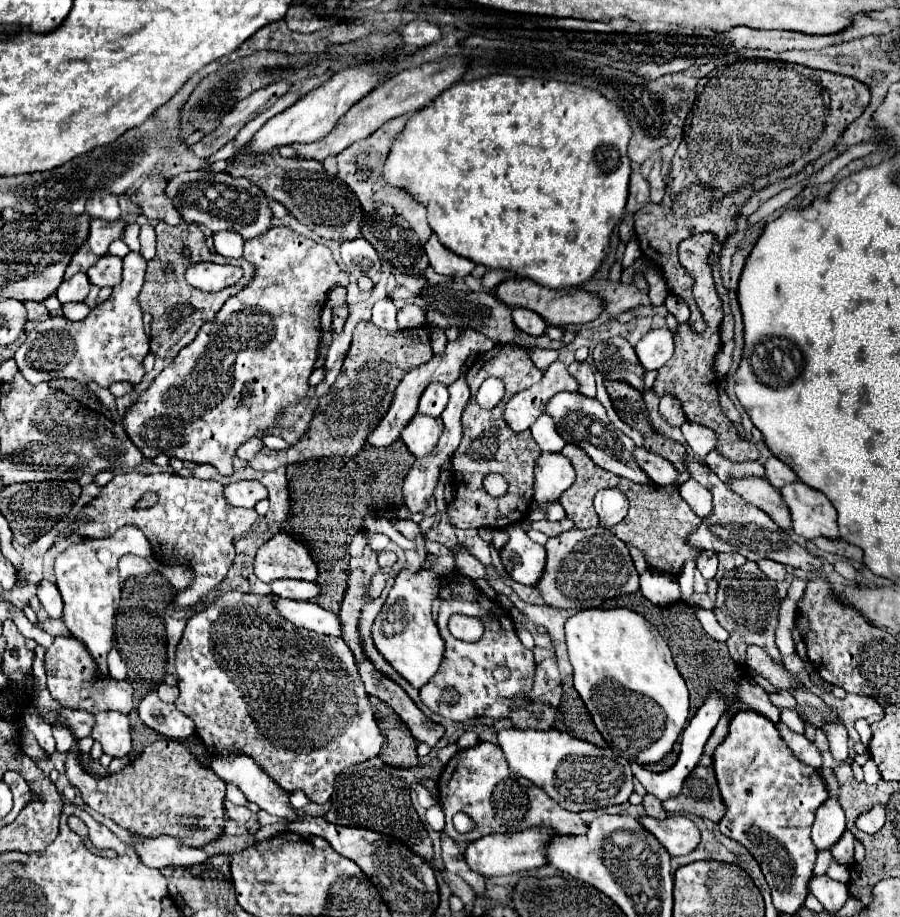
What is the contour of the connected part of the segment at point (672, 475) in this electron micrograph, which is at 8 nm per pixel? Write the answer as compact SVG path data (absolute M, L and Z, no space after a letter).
M637 447L633 451L633 459L645 471L645 475L651 477L651 481L657 481L657 485L677 483L677 469L665 457L649 453L647 449Z

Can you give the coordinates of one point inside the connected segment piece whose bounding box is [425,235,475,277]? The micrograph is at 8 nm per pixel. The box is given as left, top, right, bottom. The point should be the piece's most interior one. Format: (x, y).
(444, 261)

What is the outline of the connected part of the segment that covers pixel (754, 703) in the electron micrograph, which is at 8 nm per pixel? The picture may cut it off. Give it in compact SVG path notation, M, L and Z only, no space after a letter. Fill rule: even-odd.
M749 681L749 683L741 683L741 687L739 687L739 691L737 691L737 697L739 697L739 701L743 701L743 705L753 707L753 709L757 709L761 715L769 717L773 723L779 723L781 709L775 707L775 705L769 701L767 693L765 693L759 685L755 685L755 683L751 683L751 681Z

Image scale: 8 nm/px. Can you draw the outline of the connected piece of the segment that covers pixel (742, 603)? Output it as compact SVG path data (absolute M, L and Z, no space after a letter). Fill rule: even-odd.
M747 561L743 567L729 571L719 581L719 591L717 591L713 613L717 615L717 621L731 635L727 639L727 647L733 659L737 659L737 663L741 663L741 659L745 657L747 645L759 645L773 659L777 659L777 663L781 661L779 649L775 645L775 629L777 629L777 615L779 615L777 583L773 583L771 579L765 579L765 575L761 575L759 567L753 561Z

